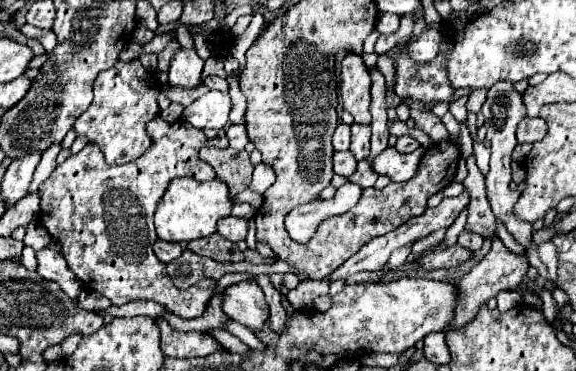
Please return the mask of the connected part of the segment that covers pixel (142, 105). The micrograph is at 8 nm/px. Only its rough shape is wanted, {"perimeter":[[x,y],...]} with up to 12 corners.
{"perimeter":[[140,61],[102,71],[74,129],[106,163],[138,159],[160,83]]}

